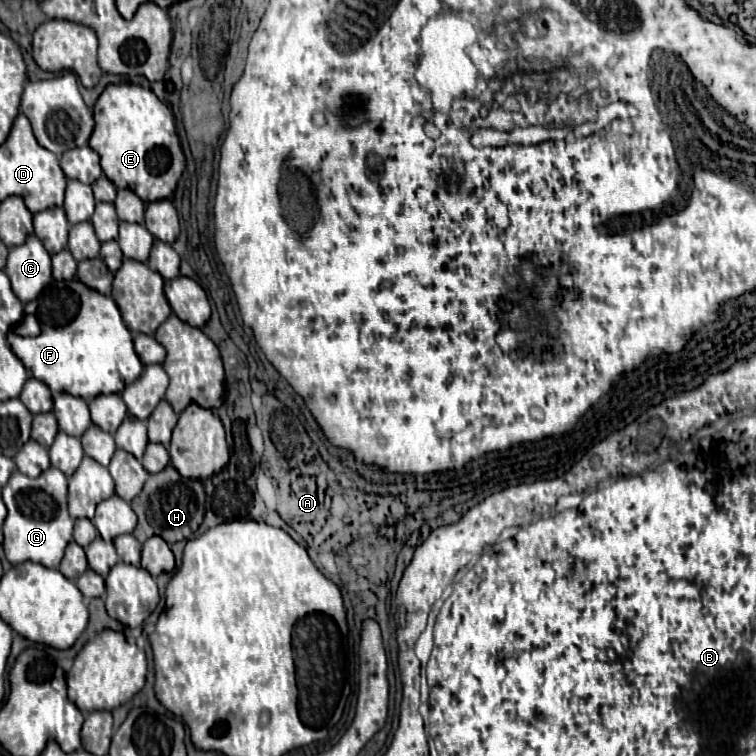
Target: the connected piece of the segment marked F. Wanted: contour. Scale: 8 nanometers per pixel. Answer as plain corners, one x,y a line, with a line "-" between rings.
73,279
65,281
63,285
57,285
57,289
53,285
47,285
37,301
39,309
35,317
41,325
41,333
37,337
7,335
7,339
13,353
25,363
25,369
35,379
43,381
51,391
63,391
89,401
99,393
121,393
129,383
133,383
133,379
141,375
145,365
141,363
141,359
137,359
133,337
125,327
121,313
111,297
105,297
99,291
85,287
79,279

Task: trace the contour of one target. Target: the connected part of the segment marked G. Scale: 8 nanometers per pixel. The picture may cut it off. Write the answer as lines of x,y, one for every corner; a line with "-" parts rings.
55,467
43,471
37,479
15,471
1,489
1,495
7,507
7,519
3,525
5,557
13,565
35,561
51,569
59,567
65,547
73,539
73,519
67,513
67,477

